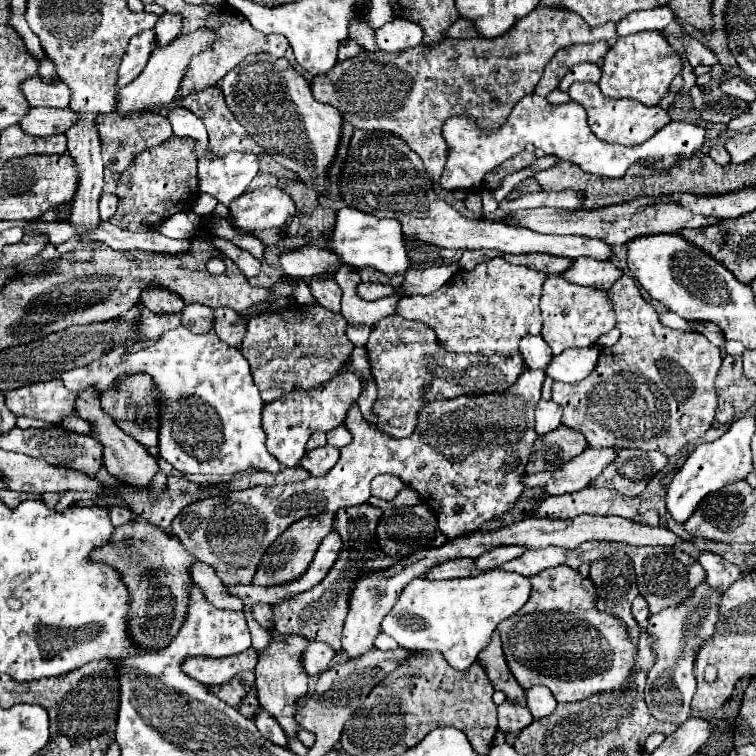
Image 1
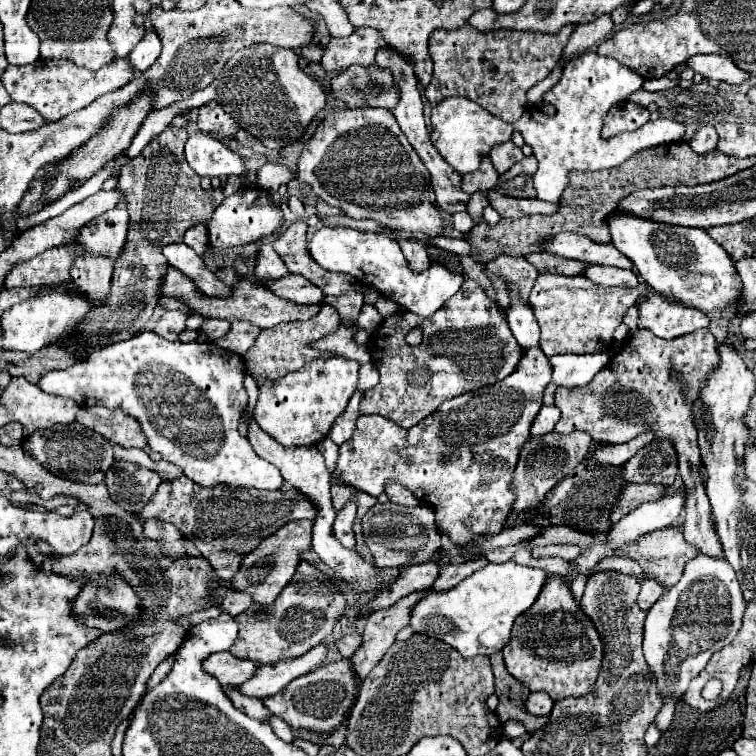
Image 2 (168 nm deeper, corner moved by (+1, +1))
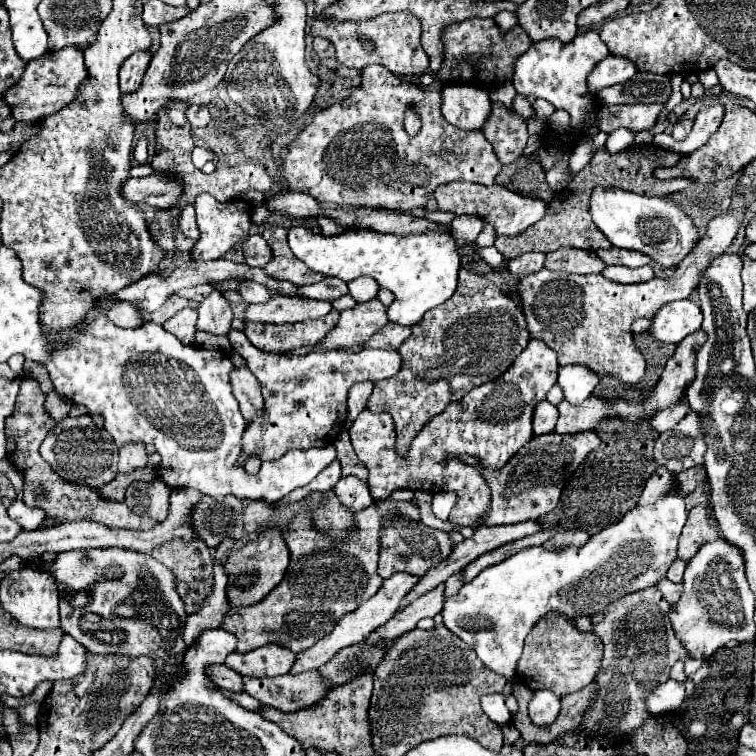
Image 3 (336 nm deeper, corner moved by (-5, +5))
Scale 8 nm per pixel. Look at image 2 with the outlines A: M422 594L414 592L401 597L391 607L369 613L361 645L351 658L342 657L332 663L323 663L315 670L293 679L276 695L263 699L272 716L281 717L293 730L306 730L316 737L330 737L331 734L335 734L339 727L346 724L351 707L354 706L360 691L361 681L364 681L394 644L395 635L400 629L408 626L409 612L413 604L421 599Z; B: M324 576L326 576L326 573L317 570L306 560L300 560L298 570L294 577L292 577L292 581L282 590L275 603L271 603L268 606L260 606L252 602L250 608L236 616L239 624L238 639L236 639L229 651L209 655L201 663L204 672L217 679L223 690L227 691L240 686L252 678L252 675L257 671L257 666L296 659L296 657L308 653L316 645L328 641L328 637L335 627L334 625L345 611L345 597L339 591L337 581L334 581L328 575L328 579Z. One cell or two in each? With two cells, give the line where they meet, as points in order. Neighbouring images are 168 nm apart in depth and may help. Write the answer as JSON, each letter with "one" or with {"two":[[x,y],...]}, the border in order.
{"A":{"two":[[351,657],[353,670],[360,682]]},"B":{"two":[[229,652],[235,656],[248,658],[256,666]]}}

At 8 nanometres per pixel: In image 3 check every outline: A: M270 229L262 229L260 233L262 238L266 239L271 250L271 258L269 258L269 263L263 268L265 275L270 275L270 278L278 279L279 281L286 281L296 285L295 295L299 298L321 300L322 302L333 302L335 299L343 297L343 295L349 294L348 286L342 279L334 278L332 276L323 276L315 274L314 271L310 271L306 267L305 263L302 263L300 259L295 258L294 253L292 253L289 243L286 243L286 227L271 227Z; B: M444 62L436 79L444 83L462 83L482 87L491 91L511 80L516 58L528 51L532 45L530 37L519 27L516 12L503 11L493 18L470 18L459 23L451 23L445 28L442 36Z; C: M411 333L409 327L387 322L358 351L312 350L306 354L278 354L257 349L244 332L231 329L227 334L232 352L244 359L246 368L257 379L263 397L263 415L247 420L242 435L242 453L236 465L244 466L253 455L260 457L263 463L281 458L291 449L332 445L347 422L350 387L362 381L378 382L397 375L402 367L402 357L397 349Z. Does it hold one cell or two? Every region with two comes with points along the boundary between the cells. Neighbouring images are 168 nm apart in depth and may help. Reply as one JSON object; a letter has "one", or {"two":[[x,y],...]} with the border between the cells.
{"A":{"two":[[323,276],[317,282],[297,286]]},"B":{"two":[[493,18],[493,22],[504,32],[516,25],[518,26]]},"C":{"two":[[361,349],[372,347],[396,350]]}}

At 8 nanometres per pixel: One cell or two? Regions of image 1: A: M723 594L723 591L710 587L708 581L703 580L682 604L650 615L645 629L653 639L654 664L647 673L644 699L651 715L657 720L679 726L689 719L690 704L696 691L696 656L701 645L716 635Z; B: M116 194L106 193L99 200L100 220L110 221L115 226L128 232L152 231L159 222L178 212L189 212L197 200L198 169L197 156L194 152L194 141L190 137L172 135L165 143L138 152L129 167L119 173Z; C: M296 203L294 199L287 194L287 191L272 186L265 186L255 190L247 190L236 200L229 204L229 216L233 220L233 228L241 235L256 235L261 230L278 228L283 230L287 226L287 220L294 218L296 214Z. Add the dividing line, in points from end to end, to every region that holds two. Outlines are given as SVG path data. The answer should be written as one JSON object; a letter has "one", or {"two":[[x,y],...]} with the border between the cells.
{"A":"one","B":{"two":[[116,194],[118,197],[117,206],[110,221]]},"C":"one"}

